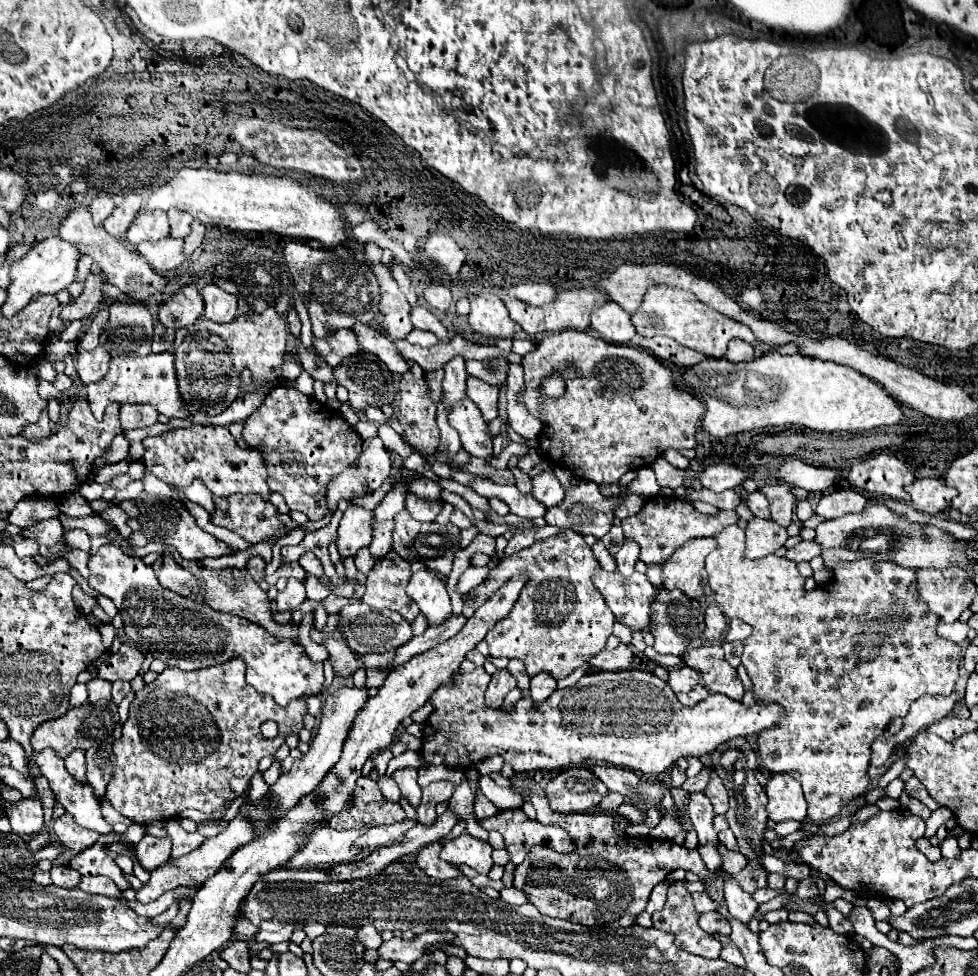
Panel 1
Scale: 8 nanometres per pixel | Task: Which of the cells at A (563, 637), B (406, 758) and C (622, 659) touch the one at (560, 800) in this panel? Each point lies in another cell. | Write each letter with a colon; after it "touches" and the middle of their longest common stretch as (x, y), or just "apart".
A: apart
B: apart
C: apart

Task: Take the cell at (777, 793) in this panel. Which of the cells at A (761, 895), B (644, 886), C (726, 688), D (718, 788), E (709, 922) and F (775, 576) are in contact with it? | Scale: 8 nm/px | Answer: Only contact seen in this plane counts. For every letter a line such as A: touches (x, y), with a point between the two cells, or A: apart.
A: apart
B: apart
C: apart
D: apart
E: apart
F: touches (799, 786)

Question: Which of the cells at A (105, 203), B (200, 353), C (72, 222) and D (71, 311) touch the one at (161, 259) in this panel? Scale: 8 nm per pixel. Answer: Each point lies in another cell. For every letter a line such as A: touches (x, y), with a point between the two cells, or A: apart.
A: apart
B: apart
C: touches (147, 263)
D: apart

